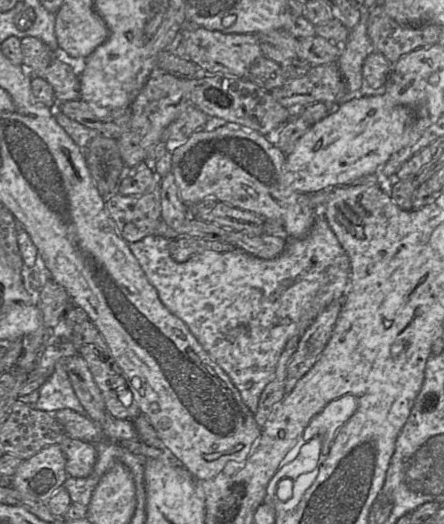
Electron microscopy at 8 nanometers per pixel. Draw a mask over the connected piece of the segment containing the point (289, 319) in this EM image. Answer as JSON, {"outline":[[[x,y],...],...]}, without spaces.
{"outline":[[[320,209],[309,233],[298,239],[288,238],[285,250],[273,259],[255,257],[235,248],[229,252],[209,250],[178,262],[170,254],[169,242],[165,237],[151,234],[128,245],[161,302],[184,322],[210,358],[228,375],[254,414],[262,391],[274,378],[288,340],[301,336],[331,302],[345,298],[350,282],[350,259]]]}

